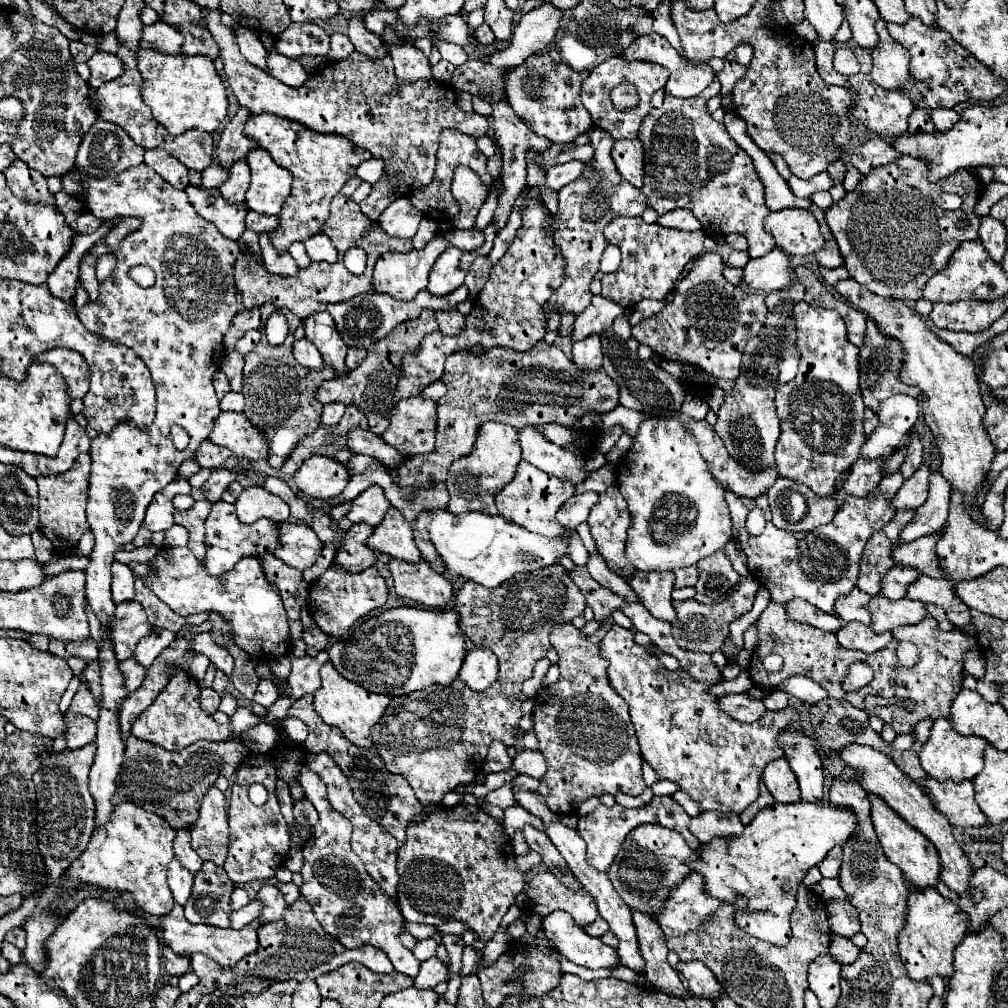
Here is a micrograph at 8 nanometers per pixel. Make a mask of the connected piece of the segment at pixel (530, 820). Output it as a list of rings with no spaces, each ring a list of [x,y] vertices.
[[[520,805],[508,807],[504,810],[504,836],[513,836],[516,830],[522,829],[524,825],[529,824],[540,831],[545,831],[546,827],[542,820],[529,813]]]

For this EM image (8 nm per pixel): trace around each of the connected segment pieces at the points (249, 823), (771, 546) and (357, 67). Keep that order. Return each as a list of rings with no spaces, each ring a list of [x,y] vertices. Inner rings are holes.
[[[262,754],[256,766],[240,766],[234,782],[232,782],[232,796],[230,796],[230,810],[228,810],[228,824],[230,824],[230,842],[228,842],[228,856],[224,862],[224,870],[232,882],[244,884],[252,880],[272,878],[276,868],[282,866],[288,850],[290,850],[290,832],[288,824],[280,812],[278,798],[274,794],[276,786],[276,768],[268,762],[266,754]],[[260,782],[268,790],[268,802],[264,806],[254,806],[248,800],[248,786]]]
[[[900,470],[882,478],[880,486],[868,494],[868,498],[848,498],[844,506],[836,512],[829,524],[816,528],[814,532],[796,532],[790,534],[772,524],[772,515],[767,494],[758,498],[746,498],[726,490],[726,502],[732,512],[732,528],[734,538],[740,540],[744,554],[748,556],[748,568],[752,576],[770,590],[772,602],[790,602],[794,598],[802,598],[824,612],[834,612],[836,598],[850,594],[856,586],[858,578],[858,562],[868,538],[880,532],[892,518],[894,510],[890,508],[890,500],[896,490],[902,486],[904,478]],[[760,506],[766,514],[766,530],[760,536],[750,536],[744,522],[750,508]]]
[[[204,8],[202,14],[208,30],[220,46],[224,74],[240,106],[246,106],[252,114],[276,114],[300,122],[316,132],[342,134],[356,146],[370,150],[374,158],[384,158],[386,174],[372,186],[372,194],[360,202],[362,214],[372,220],[378,220],[382,210],[394,202],[394,198],[410,194],[434,178],[438,136],[444,128],[458,128],[474,138],[488,134],[488,120],[476,112],[462,112],[456,104],[456,90],[450,84],[418,80],[400,86],[400,90],[394,92],[398,82],[390,54],[368,60],[354,50],[348,58],[324,66],[314,82],[308,80],[304,86],[292,88],[242,58],[234,32],[232,28],[222,26],[218,10]]]

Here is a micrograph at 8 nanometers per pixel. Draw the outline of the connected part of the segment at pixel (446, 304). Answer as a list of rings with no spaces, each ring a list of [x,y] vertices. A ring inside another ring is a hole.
[[[422,290],[420,294],[416,294],[416,298],[408,300],[408,302],[400,302],[400,300],[392,300],[388,294],[378,294],[378,292],[366,292],[360,294],[348,302],[336,302],[332,306],[328,306],[326,310],[330,312],[330,316],[336,322],[336,328],[344,340],[346,346],[354,346],[354,348],[368,348],[376,342],[380,342],[382,338],[386,338],[398,324],[418,318],[422,314],[422,310],[452,310],[450,306],[450,298],[448,296],[432,296],[430,292]]]

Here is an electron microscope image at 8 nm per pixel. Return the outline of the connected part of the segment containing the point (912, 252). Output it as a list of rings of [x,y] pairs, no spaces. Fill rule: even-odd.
[[[900,156],[896,162],[872,170],[856,190],[846,192],[840,202],[824,210],[850,276],[878,296],[918,300],[924,284],[948,264],[952,252],[964,240],[978,240],[982,216],[974,214],[974,208],[984,192],[980,180],[968,170],[958,170],[940,182],[928,182],[928,170],[928,160]],[[944,192],[960,196],[962,206],[958,210],[940,208],[936,198]],[[964,216],[970,226],[960,230],[958,220]]]

